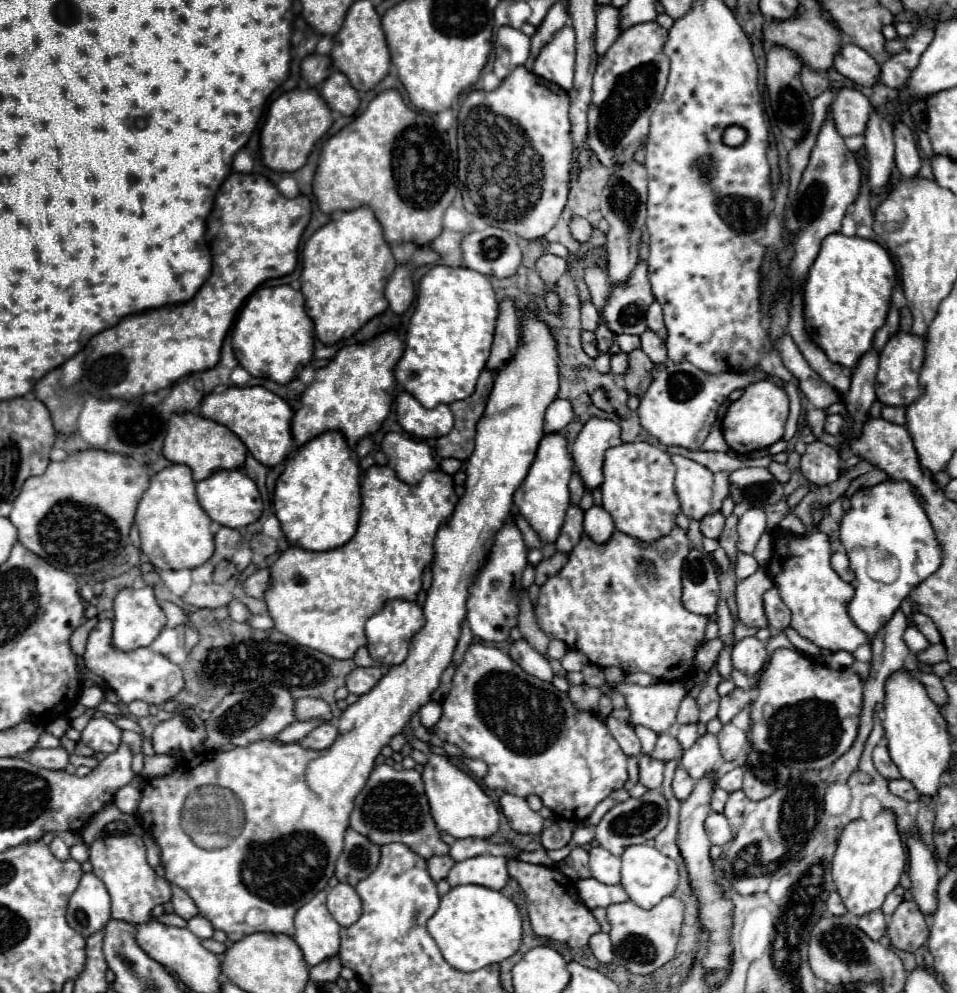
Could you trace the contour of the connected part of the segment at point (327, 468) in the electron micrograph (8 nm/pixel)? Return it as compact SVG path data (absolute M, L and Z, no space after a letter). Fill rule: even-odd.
M325 431L311 441L303 443L293 459L289 459L285 471L277 479L273 493L273 507L277 519L281 521L283 533L291 545L309 549L309 551L329 551L345 545L357 531L359 509L361 509L361 493L359 493L359 465L351 455L353 447L347 443L341 431Z

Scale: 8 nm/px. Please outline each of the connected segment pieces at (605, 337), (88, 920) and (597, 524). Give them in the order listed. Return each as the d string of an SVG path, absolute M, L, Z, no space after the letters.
M599 323L599 329L595 331L595 335L597 335L597 347L599 347L599 351L607 353L607 349L611 347L611 343L615 341L615 335L603 323Z
M83 873L79 887L67 903L67 923L83 937L101 931L111 919L109 893L99 877Z
M591 507L585 511L585 533L593 543L607 543L611 535L615 533L615 525L611 515L603 507Z

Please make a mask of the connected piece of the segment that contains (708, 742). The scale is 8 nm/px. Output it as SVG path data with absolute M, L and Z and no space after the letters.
M705 733L701 735L687 751L683 751L681 755L681 767L693 777L693 779L701 779L703 775L707 775L709 771L717 769L717 765L721 763L721 751L719 751L719 743L715 739L715 735Z

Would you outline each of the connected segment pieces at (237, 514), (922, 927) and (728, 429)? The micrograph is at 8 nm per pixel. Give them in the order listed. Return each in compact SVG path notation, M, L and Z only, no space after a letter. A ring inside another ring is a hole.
M235 469L235 471L217 471L215 475L211 475L209 479L203 479L197 483L197 499L201 503L201 507L207 511L207 515L225 525L225 527L245 527L255 523L261 513L263 513L263 501L261 501L261 493L255 485L255 481L243 471L243 469Z
M903 901L893 913L887 935L891 945L901 951L917 951L929 937L927 919L915 905L915 901Z
M771 381L751 383L743 389L741 397L727 407L723 417L723 437L731 451L739 455L747 455L757 449L767 449L783 437L785 421L789 415L789 399L781 387ZM743 445L743 447L741 447Z

